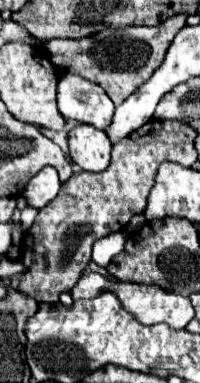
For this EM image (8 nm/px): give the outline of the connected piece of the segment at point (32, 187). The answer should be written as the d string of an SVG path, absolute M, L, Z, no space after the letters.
M43 167L43 171L31 179L23 195L27 197L29 207L45 207L45 203L49 203L59 193L59 187L61 181L57 171L53 167Z

